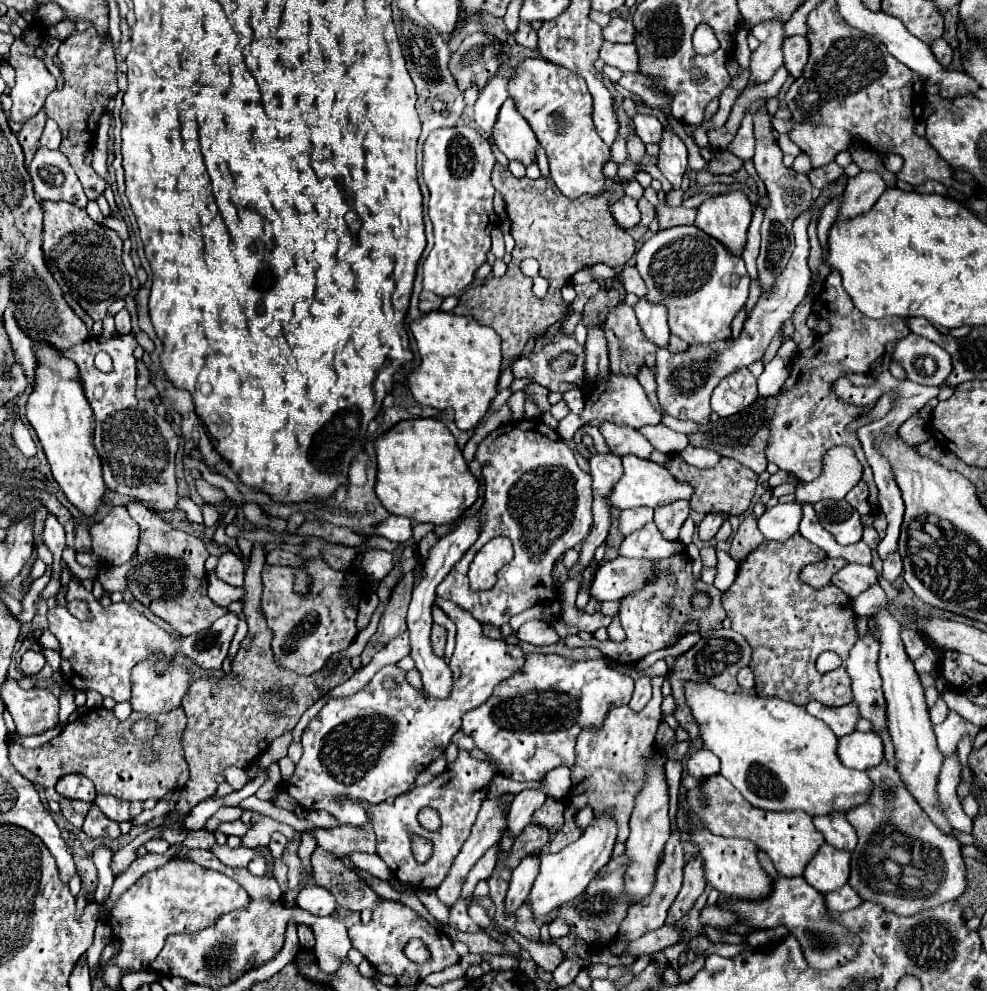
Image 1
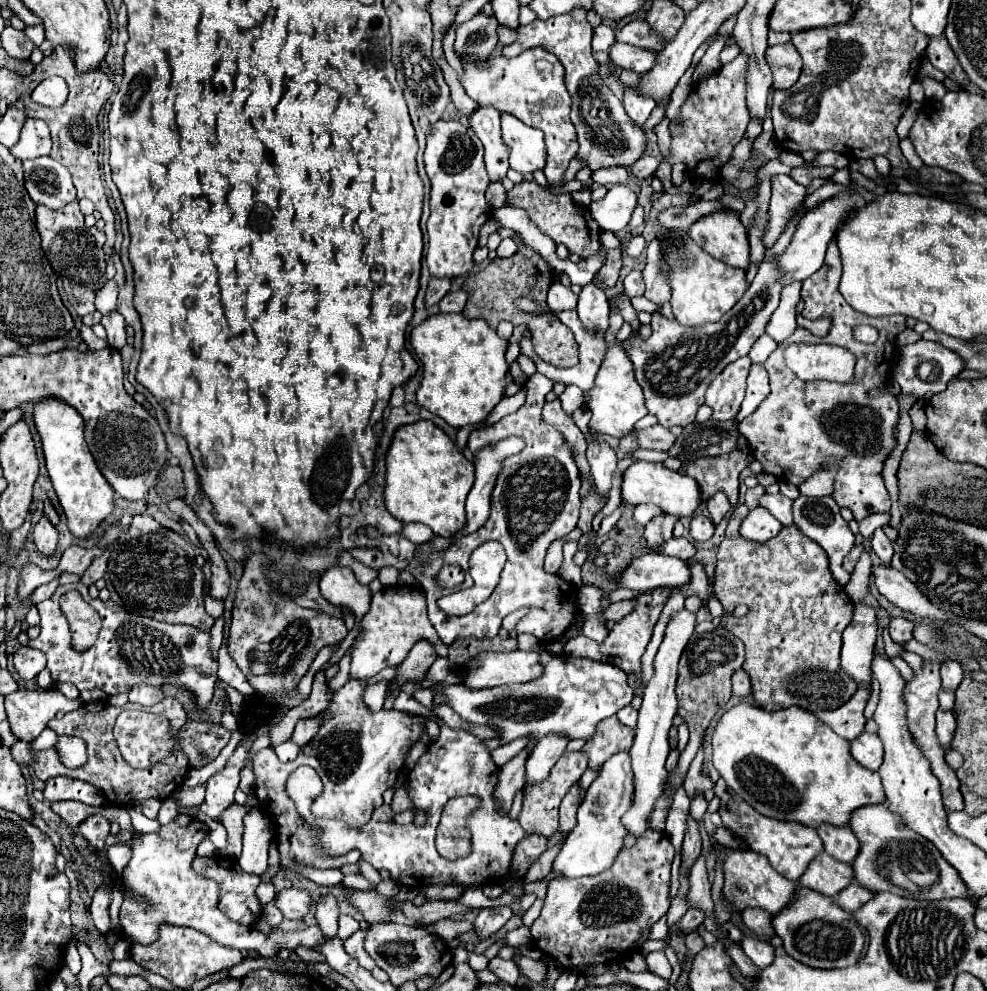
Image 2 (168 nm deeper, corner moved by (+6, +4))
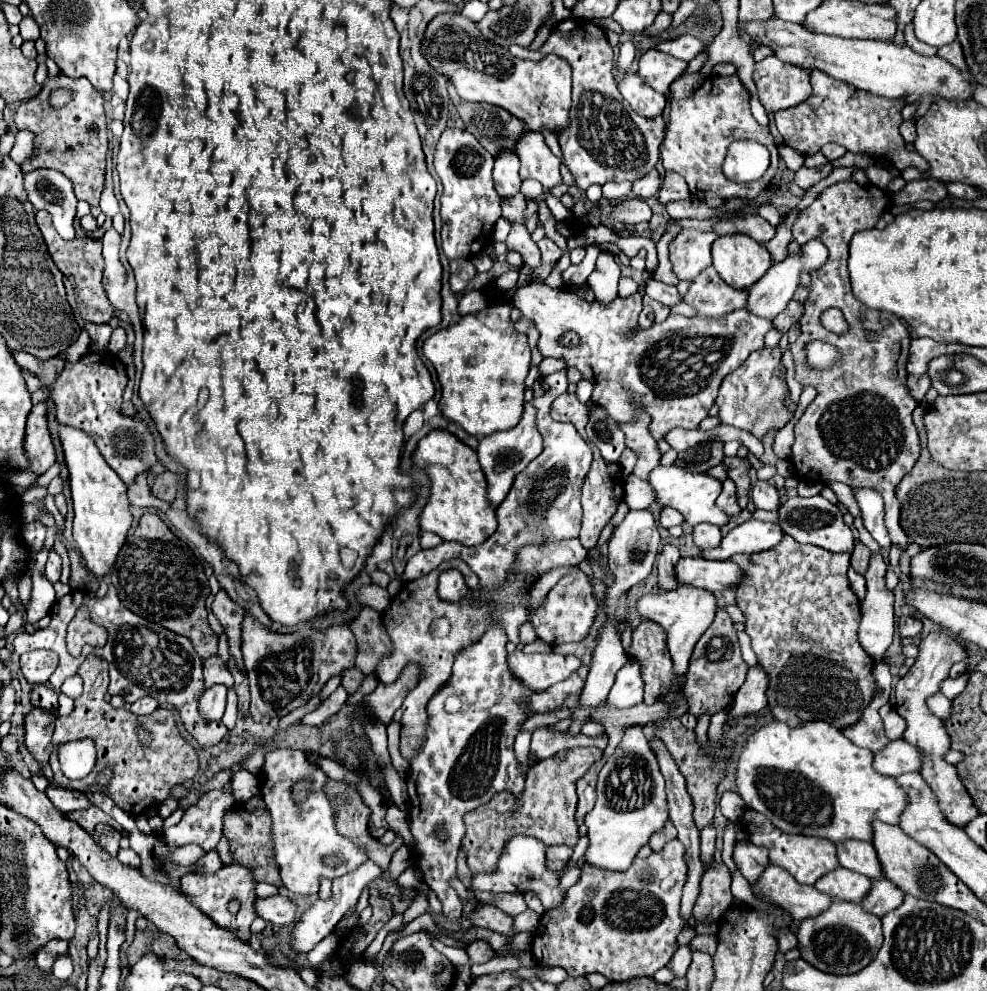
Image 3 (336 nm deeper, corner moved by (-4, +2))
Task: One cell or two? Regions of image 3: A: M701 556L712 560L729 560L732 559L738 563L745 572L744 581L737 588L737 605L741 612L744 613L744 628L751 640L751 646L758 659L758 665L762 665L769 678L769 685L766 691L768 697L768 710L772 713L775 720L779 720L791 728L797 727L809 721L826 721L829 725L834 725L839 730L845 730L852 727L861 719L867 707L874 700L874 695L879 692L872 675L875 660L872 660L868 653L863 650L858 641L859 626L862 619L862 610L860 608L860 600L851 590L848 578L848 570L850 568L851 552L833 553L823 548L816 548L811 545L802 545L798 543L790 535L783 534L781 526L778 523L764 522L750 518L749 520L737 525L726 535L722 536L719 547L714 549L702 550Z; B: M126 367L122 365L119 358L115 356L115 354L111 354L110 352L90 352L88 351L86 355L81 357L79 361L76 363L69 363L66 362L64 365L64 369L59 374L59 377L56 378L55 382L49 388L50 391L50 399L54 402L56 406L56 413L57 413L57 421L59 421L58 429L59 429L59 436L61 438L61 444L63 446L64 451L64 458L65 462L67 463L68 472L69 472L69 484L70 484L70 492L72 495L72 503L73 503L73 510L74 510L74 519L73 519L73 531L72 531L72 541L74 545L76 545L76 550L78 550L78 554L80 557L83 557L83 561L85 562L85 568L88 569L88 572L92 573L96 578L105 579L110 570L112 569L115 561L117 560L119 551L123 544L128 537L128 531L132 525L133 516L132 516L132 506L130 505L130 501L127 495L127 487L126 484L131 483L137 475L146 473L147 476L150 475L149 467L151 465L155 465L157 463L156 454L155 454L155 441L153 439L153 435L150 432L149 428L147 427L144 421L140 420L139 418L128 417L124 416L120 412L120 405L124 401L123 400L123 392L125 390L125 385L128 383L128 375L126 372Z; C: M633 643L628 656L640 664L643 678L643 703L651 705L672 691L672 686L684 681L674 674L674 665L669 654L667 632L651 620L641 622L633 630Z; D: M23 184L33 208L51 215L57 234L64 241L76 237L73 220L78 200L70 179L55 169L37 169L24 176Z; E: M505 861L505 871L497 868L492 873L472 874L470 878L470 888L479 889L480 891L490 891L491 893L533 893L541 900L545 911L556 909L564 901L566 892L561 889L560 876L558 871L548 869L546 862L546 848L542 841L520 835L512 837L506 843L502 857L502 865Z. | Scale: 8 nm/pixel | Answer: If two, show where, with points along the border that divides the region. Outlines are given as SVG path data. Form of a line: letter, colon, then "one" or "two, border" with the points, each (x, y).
A: two, border (783, 534), (782, 539), (772, 548), (750, 554), (735, 554), (731, 558)
B: two, border (59, 424), (65, 424), (82, 430), (97, 447), (108, 466), (125, 484)
C: one
D: one
E: one

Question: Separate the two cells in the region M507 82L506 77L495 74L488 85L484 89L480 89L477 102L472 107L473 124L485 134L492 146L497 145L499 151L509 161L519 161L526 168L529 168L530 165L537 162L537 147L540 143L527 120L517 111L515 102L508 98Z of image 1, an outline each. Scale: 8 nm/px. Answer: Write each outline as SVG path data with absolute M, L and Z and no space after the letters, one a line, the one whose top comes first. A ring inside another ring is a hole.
M495 74L484 89L480 89L477 102L473 108L474 125L485 134L488 142L496 145L494 126L498 122L500 107L508 99L508 79Z
M511 98L500 107L498 122L494 126L494 139L499 151L509 161L519 161L526 168L537 162L539 140Z

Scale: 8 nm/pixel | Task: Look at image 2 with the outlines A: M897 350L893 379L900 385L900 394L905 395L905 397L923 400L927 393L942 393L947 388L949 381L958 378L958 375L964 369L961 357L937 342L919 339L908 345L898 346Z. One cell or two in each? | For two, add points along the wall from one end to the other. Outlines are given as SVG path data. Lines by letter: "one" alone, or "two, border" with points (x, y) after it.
A: one

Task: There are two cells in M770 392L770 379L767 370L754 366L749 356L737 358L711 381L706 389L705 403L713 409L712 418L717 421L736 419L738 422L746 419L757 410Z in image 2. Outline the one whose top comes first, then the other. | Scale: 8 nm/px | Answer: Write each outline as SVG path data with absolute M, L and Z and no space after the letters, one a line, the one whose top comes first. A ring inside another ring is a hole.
M749 356L737 358L711 381L706 389L705 403L713 409L714 420L736 419L745 400L746 381L753 366Z
M761 366L750 368L746 383L745 400L741 404L741 410L739 410L736 417L738 422L743 421L751 413L754 413L770 392L769 373Z

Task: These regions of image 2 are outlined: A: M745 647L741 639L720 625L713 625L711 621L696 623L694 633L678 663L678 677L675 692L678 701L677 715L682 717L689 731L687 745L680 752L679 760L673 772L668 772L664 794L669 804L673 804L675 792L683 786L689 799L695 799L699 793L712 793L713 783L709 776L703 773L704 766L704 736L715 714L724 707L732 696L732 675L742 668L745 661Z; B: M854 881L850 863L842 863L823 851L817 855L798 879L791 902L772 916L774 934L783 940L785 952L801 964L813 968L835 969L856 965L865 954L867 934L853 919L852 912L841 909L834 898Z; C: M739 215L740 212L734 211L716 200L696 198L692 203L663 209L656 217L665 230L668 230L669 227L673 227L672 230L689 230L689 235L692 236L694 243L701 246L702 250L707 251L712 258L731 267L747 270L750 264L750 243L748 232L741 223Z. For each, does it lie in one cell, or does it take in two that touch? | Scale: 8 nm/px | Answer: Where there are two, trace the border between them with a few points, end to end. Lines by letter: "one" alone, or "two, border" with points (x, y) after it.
A: two, border (701, 748), (692, 759), (682, 785)
B: two, border (798, 884), (808, 886), (833, 898)
C: two, border (724, 208), (704, 214), (693, 222), (689, 229)

